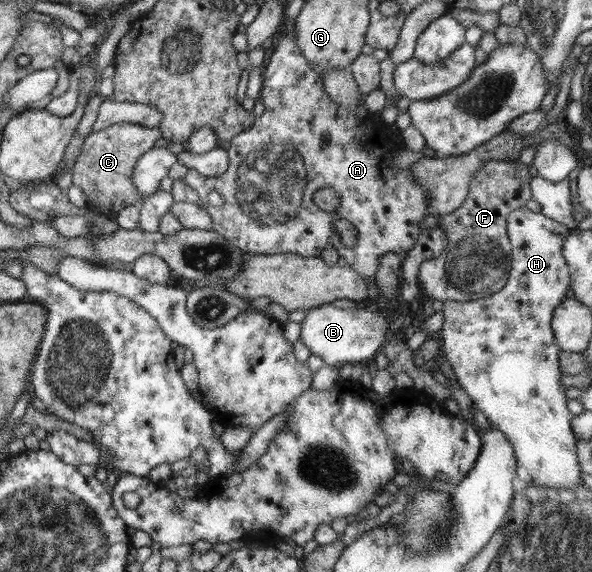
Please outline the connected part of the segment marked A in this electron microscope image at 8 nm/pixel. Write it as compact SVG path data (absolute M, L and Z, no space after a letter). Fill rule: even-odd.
M282 36L279 40L279 44L274 49L273 54L265 67L265 72L262 72L263 85L260 91L260 99L265 105L265 111L259 117L255 118L255 121L251 124L249 129L242 131L232 137L232 140L227 145L227 153L229 156L229 165L226 172L223 175L218 176L216 179L207 179L207 183L197 183L193 189L199 191L199 193L211 193L211 191L218 191L223 195L225 202L222 206L212 206L207 203L207 197L205 195L199 195L203 207L209 212L212 219L212 230L217 232L221 237L224 237L228 241L228 245L231 248L239 248L243 251L253 254L297 254L303 257L319 257L321 251L331 245L338 251L338 255L346 259L346 263L354 268L354 270L363 277L366 277L368 281L368 304L372 299L378 296L377 289L374 285L375 272L377 271L377 266L379 265L382 255L392 251L403 255L408 252L417 241L420 234L420 221L428 216L428 201L426 200L426 193L422 190L422 187L416 182L414 175L411 173L409 168L394 168L391 161L393 157L397 155L397 151L405 149L403 147L400 136L395 137L390 131L390 127L383 124L378 124L377 126L372 126L375 116L369 115L368 120L365 123L359 123L355 118L355 113L351 110L343 109L341 105L337 105L331 101L327 92L324 90L324 83L322 80L322 75L316 72L305 59L305 56L301 53L297 42L291 37ZM338 219L347 219L350 221L358 231L358 239L355 242L353 248L347 248L343 246L341 238L333 230L333 224Z

